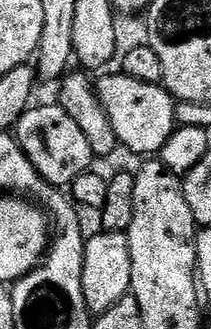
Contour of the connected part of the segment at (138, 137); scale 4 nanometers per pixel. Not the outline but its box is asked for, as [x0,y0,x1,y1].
[95,73,178,156]

